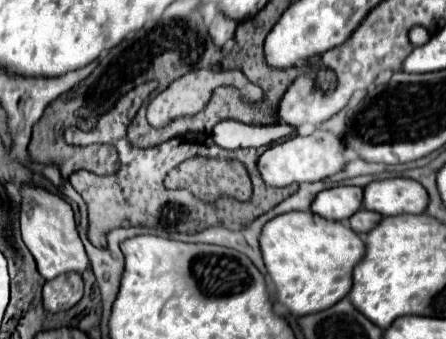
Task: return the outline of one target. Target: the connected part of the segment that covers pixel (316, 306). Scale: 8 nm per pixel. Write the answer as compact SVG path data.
M287 212L273 218L269 224L265 224L259 242L267 272L277 288L277 300L293 316L321 312L345 298L353 286L353 266L357 266L357 262L365 256L365 242L359 238L357 232L349 230L343 222L319 218L319 214L313 212Z

